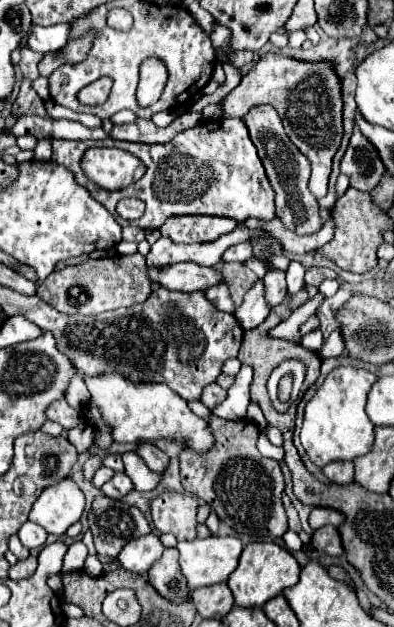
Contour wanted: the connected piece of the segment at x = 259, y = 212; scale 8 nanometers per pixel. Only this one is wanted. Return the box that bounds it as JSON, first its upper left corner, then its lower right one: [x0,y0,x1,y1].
[51,119,275,229]

